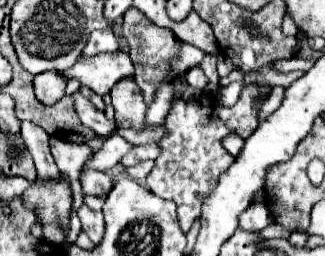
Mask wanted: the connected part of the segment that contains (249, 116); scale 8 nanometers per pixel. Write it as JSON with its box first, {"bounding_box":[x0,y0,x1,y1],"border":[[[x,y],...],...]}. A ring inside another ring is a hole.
{"bounding_box":[146,86,260,232],"border":[[[248,86],[242,90],[240,100],[232,108],[222,106],[216,96],[198,96],[196,102],[178,100],[178,104],[170,110],[166,118],[170,134],[160,142],[164,152],[158,158],[158,168],[154,168],[154,174],[148,174],[146,182],[156,196],[178,204],[178,220],[184,232],[188,232],[192,222],[200,216],[202,204],[216,188],[220,174],[234,162],[234,156],[220,140],[228,136],[228,132],[238,132],[242,138],[248,138],[258,128],[258,114],[252,110],[258,94],[260,90],[256,86]]]}

